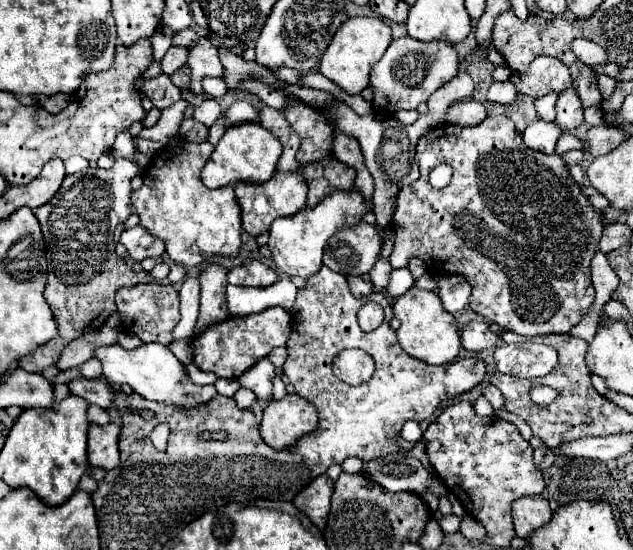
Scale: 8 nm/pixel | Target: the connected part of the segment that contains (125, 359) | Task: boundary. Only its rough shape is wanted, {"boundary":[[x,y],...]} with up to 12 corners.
{"boundary":[[164,344],[96,350],[106,380],[180,408],[206,404]]}

